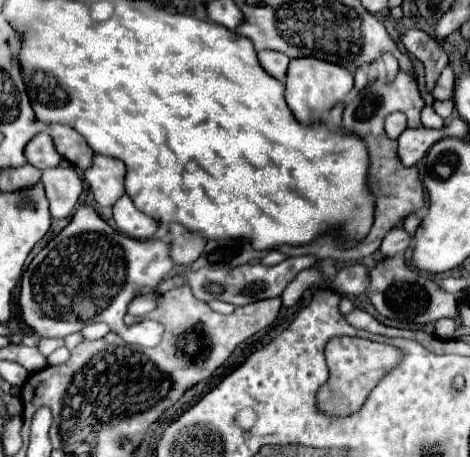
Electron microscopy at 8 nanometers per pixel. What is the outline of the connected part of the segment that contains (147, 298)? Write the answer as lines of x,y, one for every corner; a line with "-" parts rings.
151,293
151,295
139,295
129,303
129,315
145,315
149,313
149,309
155,309
155,303
159,301
159,293

